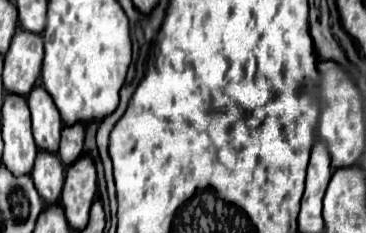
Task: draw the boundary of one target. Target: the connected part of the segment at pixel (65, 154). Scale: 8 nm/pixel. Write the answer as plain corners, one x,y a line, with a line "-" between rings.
73,124
73,126
63,128
59,158
65,166
71,166
83,154
83,140
85,140
85,126
83,124

